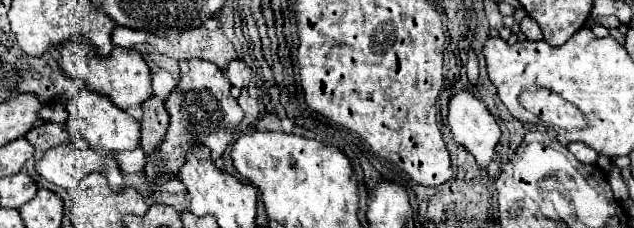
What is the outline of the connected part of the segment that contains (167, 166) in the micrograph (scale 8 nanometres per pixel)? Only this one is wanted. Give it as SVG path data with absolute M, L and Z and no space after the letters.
M189 60L189 70L181 74L177 88L167 98L167 110L171 114L171 122L167 134L159 144L159 152L145 156L145 176L149 184L155 184L151 172L157 176L179 176L181 166L187 162L187 154L193 146L203 144L211 150L211 160L221 162L225 148L233 142L233 132L243 120L243 110L237 100L229 94L231 84L219 68L207 64L207 60Z

